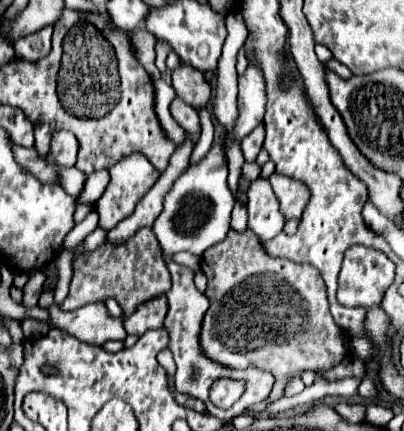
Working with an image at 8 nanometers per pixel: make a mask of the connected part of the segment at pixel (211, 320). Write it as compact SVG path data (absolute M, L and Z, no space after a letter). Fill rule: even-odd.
M229 231L225 241L209 247L203 255L201 255L201 271L207 275L209 283L207 283L207 291L205 295L209 297L211 301L211 307L209 307L209 313L205 313L205 321L203 321L203 327L201 327L201 347L205 349L205 353L209 353L209 357L213 357L213 361L221 361L223 365L229 365L229 367L235 367L235 369L245 369L249 365L257 365L261 369L267 369L275 375L275 401L281 399L287 383L293 379L293 375L301 369L329 369L329 367L335 367L337 363L341 363L345 359L345 355L349 355L349 337L337 327L337 323L333 321L331 313L329 313L329 303L327 303L327 293L325 293L325 283L321 281L321 275L317 273L317 269L313 265L299 265L299 263L293 263L289 259L279 259L279 257L269 257L261 245L259 245L259 239L251 233L251 231L245 231L245 233L233 233Z

